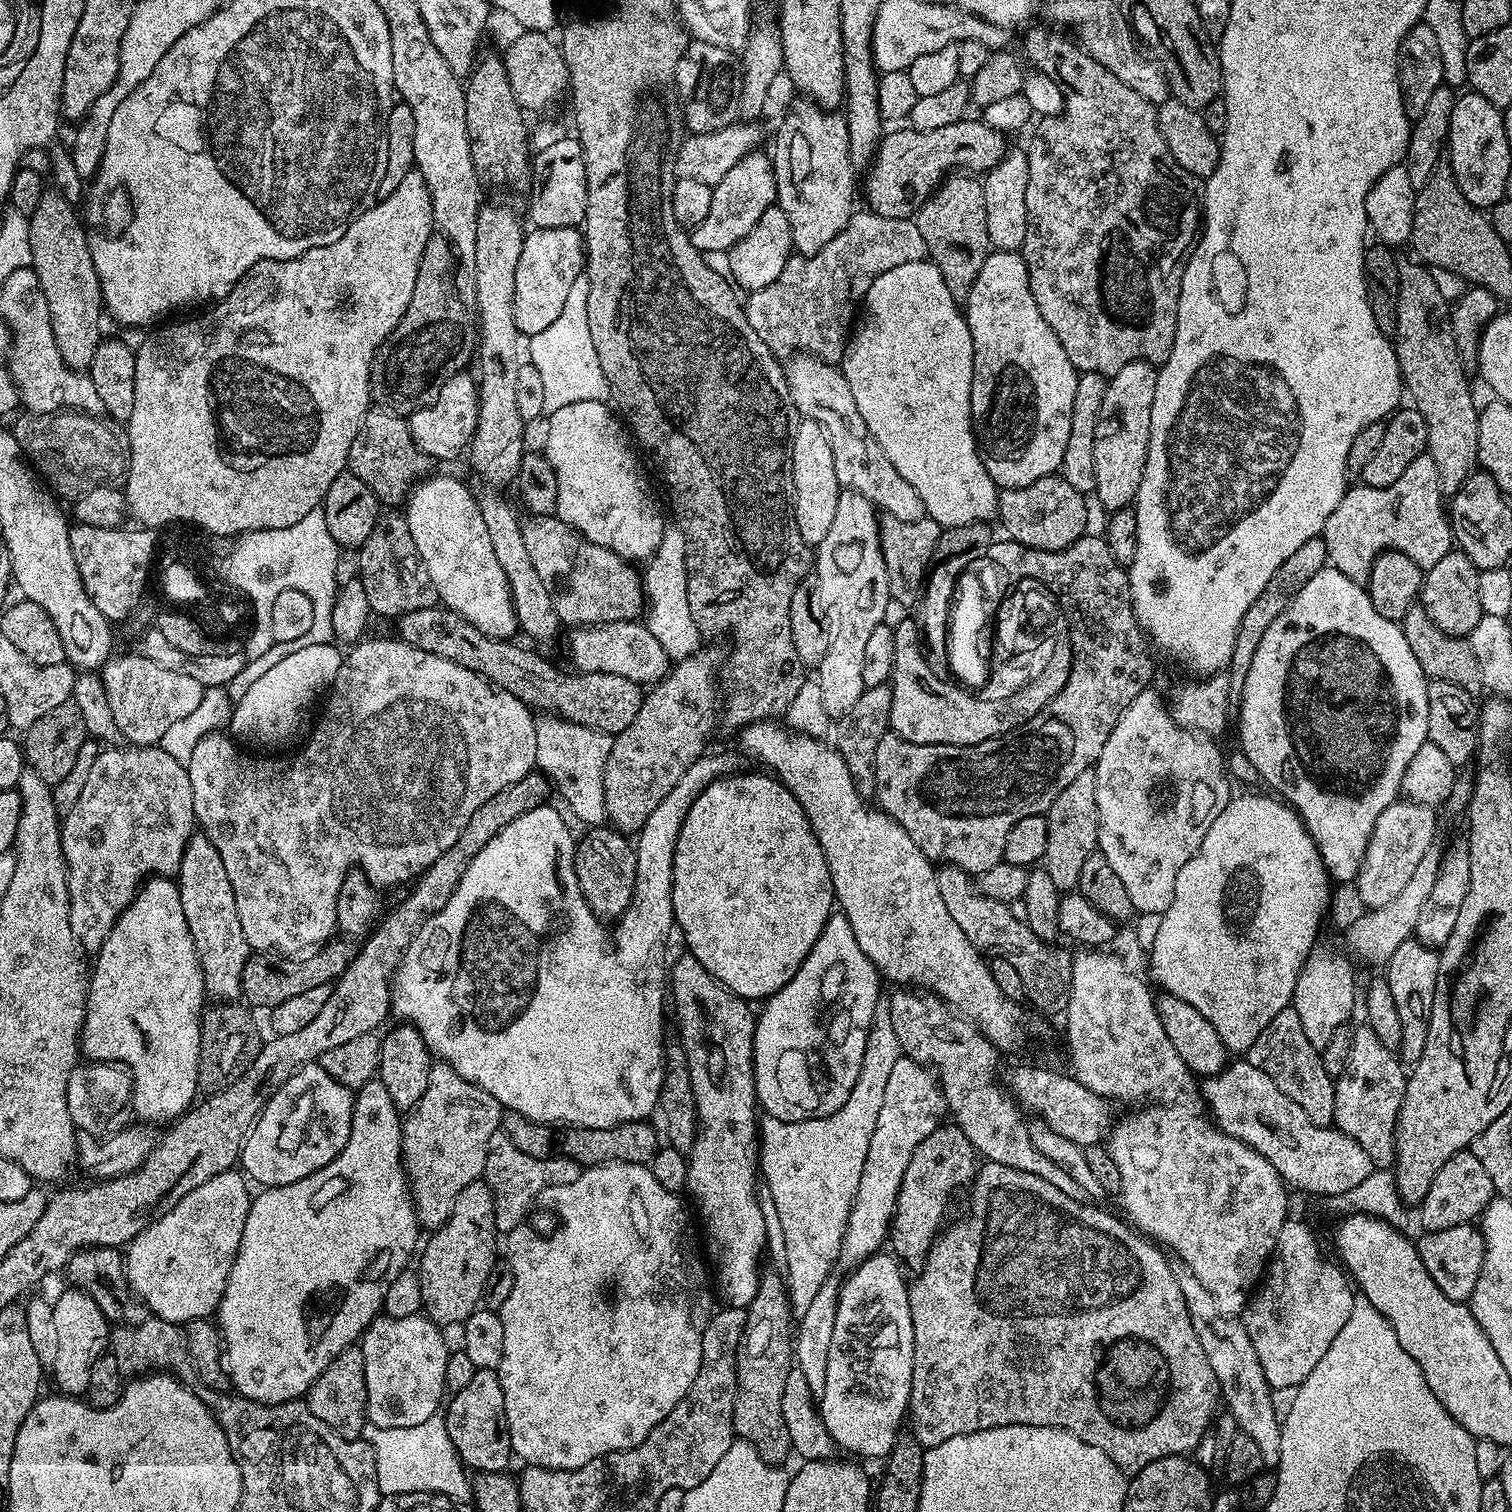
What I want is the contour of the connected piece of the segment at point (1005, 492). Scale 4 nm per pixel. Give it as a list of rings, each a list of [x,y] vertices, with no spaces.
[[[1059,474],[1038,478],[1038,482],[1030,482],[1030,486],[1001,488],[996,497],[996,510],[998,521],[1004,527],[1003,535],[1036,550],[1069,548],[1086,530],[1084,497],[1085,493],[1074,490]]]

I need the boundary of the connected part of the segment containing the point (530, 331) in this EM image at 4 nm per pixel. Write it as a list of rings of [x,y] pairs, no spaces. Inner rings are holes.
[[[532,228],[525,235],[518,270],[514,274],[514,322],[521,337],[542,334],[562,314],[570,286],[581,279],[586,268],[583,235],[576,228]]]

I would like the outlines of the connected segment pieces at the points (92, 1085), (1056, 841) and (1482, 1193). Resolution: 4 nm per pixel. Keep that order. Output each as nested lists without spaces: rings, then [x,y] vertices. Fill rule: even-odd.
[[[120,1060],[77,1063],[66,1084],[66,1104],[73,1124],[83,1135],[103,1138],[121,1132],[134,1116],[132,1071]]]
[[[1095,767],[1082,770],[1058,798],[1049,806],[1046,813],[1048,829],[1046,830],[1046,854],[1042,867],[1054,878],[1054,886],[1062,890],[1072,890],[1077,887],[1082,878],[1082,865],[1086,858],[1098,848],[1098,782]]]
[[[1470,1150],[1454,1154],[1438,1174],[1434,1174],[1434,1182],[1430,1182],[1430,1190],[1426,1190],[1426,1198],[1418,1205],[1421,1214],[1421,1227],[1425,1232],[1447,1230],[1449,1226],[1471,1224],[1483,1213],[1484,1207],[1494,1198],[1491,1178],[1485,1167]]]

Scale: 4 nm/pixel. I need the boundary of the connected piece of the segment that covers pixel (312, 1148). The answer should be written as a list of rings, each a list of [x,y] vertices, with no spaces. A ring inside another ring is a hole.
[[[318,1062],[301,1064],[300,1069],[272,1095],[270,1102],[266,1102],[260,1111],[260,1117],[252,1125],[252,1131],[244,1140],[238,1164],[246,1173],[247,1179],[252,1182],[257,1180],[264,1188],[286,1186],[322,1170],[322,1166],[338,1158],[350,1138],[353,1099],[353,1089],[330,1078],[330,1074],[326,1074]]]

